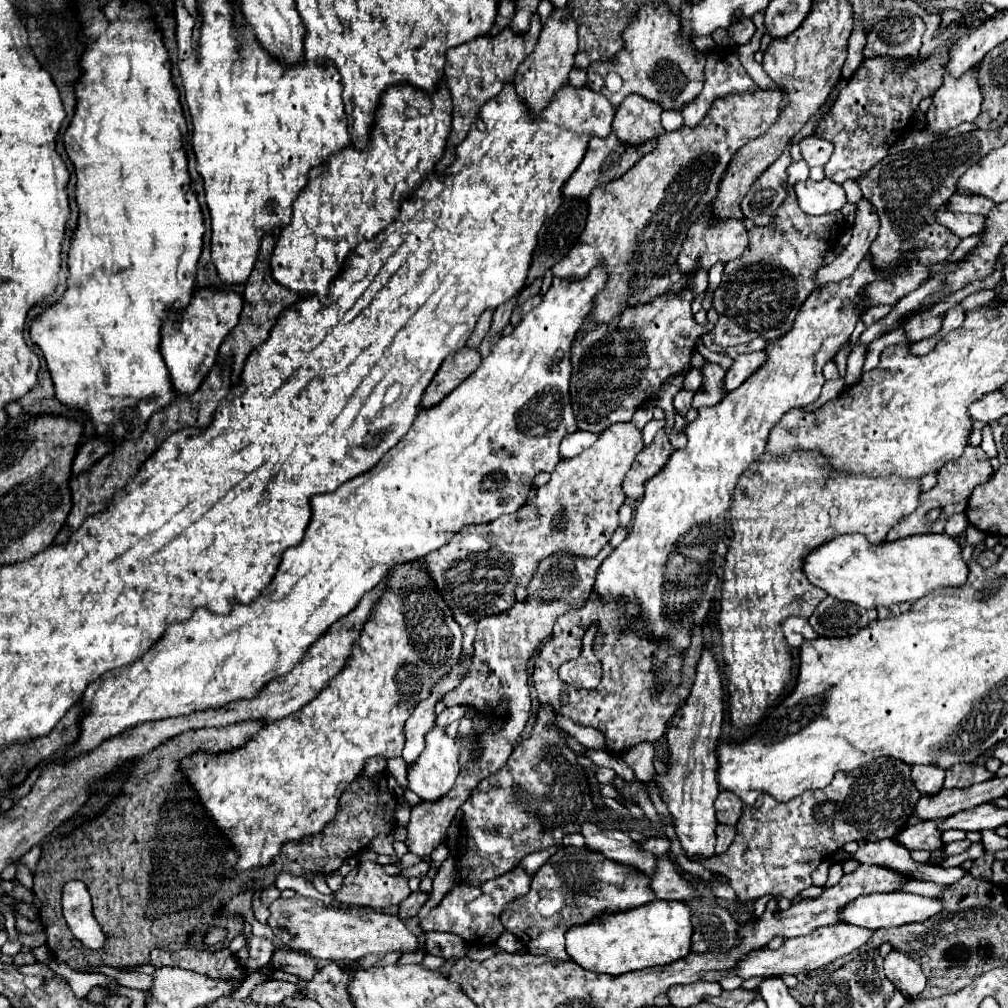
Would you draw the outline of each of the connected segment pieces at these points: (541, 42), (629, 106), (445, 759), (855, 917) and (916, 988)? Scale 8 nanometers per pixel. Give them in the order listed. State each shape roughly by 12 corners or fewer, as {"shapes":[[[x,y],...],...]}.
{"shapes":[[[568,7],[554,9],[514,85],[532,113],[568,81],[578,49]],[[630,95],[612,129],[624,143],[646,143],[664,131],[662,107]],[[446,707],[408,767],[408,787],[438,801],[458,777],[460,747],[448,723],[470,707]],[[874,893],[850,901],[840,923],[874,931],[938,915],[936,897]],[[898,949],[886,955],[884,973],[906,997],[926,987],[920,965]]]}

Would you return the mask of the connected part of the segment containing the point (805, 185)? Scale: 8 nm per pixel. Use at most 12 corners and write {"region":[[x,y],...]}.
{"region":[[800,181],[794,185],[800,209],[826,215],[846,203],[842,185]]}

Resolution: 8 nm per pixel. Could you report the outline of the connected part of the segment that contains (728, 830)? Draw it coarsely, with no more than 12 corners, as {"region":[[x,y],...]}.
{"region":[[716,827],[716,853],[726,853],[736,837],[734,827]]}

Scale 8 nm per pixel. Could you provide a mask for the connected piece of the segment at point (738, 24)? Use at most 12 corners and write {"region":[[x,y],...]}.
{"region":[[752,19],[734,21],[728,35],[736,45],[752,39],[756,27]]}

